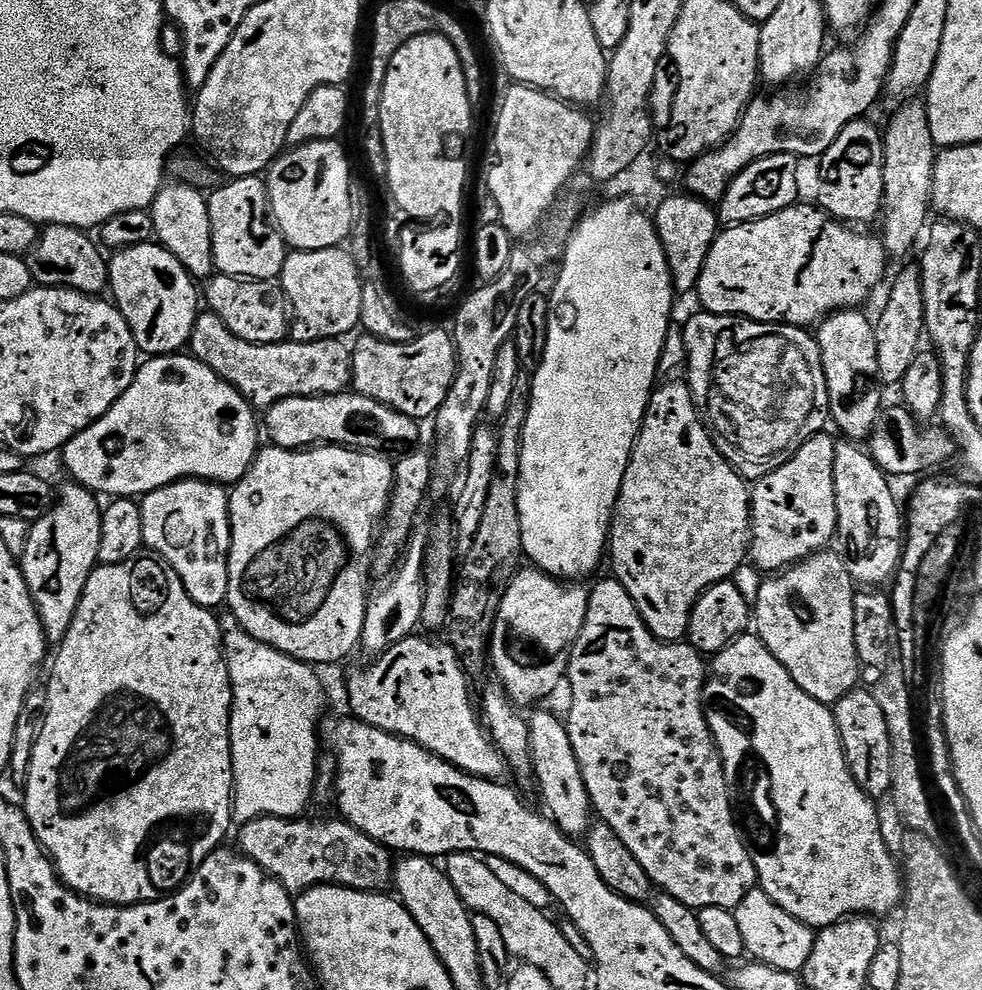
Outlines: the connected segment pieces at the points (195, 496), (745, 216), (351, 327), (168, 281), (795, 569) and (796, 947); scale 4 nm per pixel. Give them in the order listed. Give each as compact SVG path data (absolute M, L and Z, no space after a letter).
M177 480L174 484L167 484L158 490L149 492L143 497L140 509L142 510L142 534L144 535L144 543L150 549L153 548L155 555L163 560L168 567L173 568L178 574L178 578L186 586L186 590L190 594L190 598L194 602L198 602L203 608L209 610L219 609L219 604L223 605L228 599L228 551L232 545L232 527L230 526L230 518L228 517L228 498L229 493L225 491L221 485L213 484L210 480Z
M790 152L782 154L770 154L761 160L755 160L750 166L746 166L730 182L726 194L718 202L718 220L721 225L731 226L734 224L749 224L751 220L761 220L778 210L786 210L790 205L798 201L797 187L797 167L798 159Z
M340 246L309 252L289 251L284 257L278 283L284 289L284 297L294 317L290 324L291 339L298 342L334 340L354 331L364 312L364 304L366 308L366 292L364 296L360 273L360 264Z
M159 242L119 249L108 260L111 299L126 318L145 357L175 355L192 339L200 313L200 288L182 262Z
M825 550L808 557L806 560L800 561L798 564L793 564L790 568L783 569L779 574L769 575L765 580L768 581L756 592L756 600L754 596L755 635L759 636L760 641L770 650L770 654L774 654L774 658L778 658L778 662L782 662L782 666L786 666L790 678L794 678L794 682L802 691L810 694L810 698L814 698L818 702L834 706L845 694L857 687L860 678L858 654L854 650L854 598L856 597L856 592L854 591L854 583L850 574L847 573L846 568L835 551Z
M761 888L748 892L746 898L734 910L738 927L742 934L745 951L755 961L768 964L784 972L803 971L810 954L813 952L815 933L801 920L786 914Z

